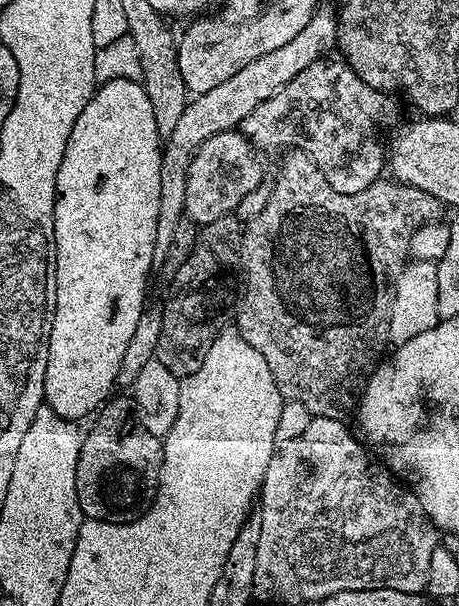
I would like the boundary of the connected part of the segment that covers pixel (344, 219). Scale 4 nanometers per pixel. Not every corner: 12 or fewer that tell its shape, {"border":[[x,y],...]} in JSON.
{"border":[[285,155],[243,226],[234,327],[344,421],[434,195],[342,195]]}

